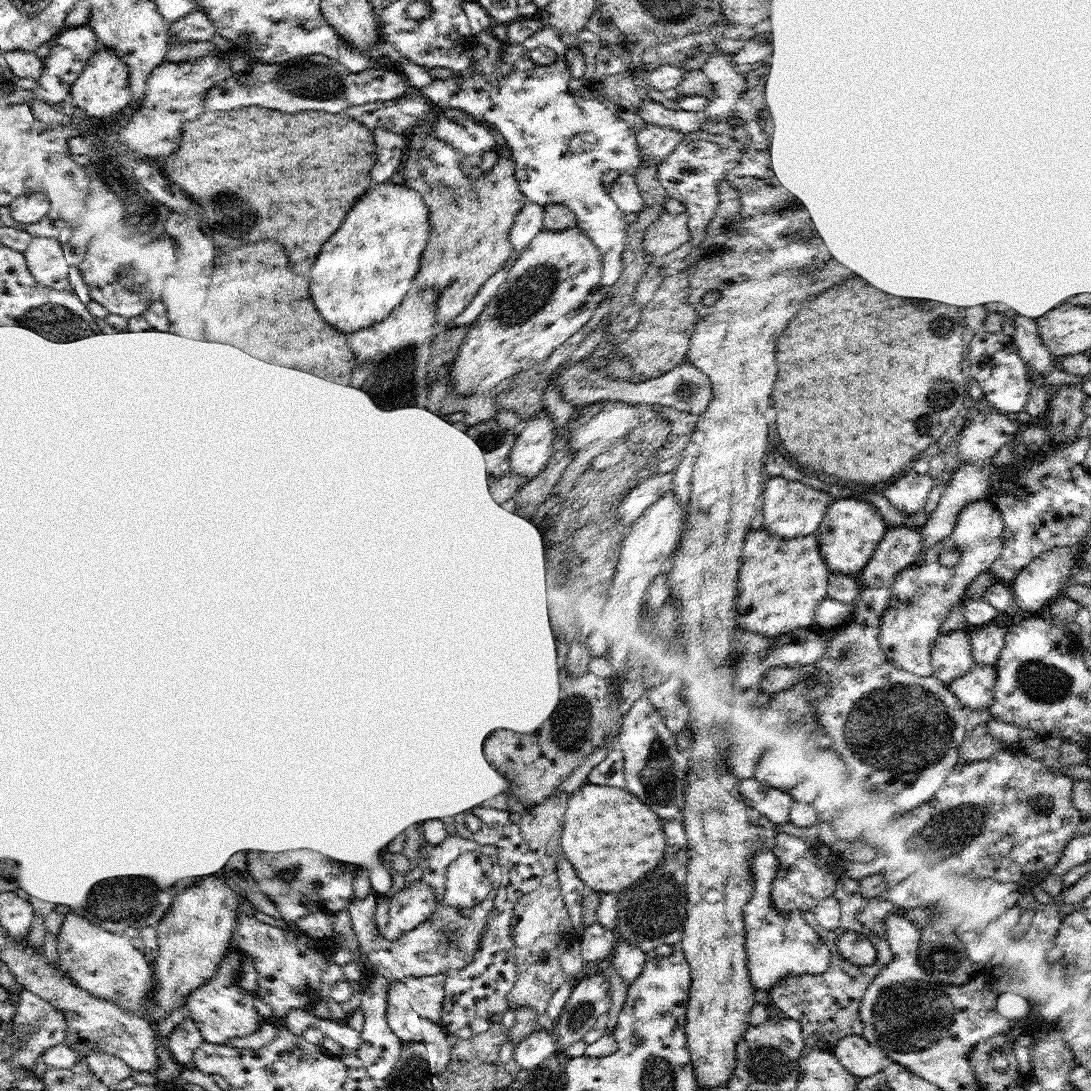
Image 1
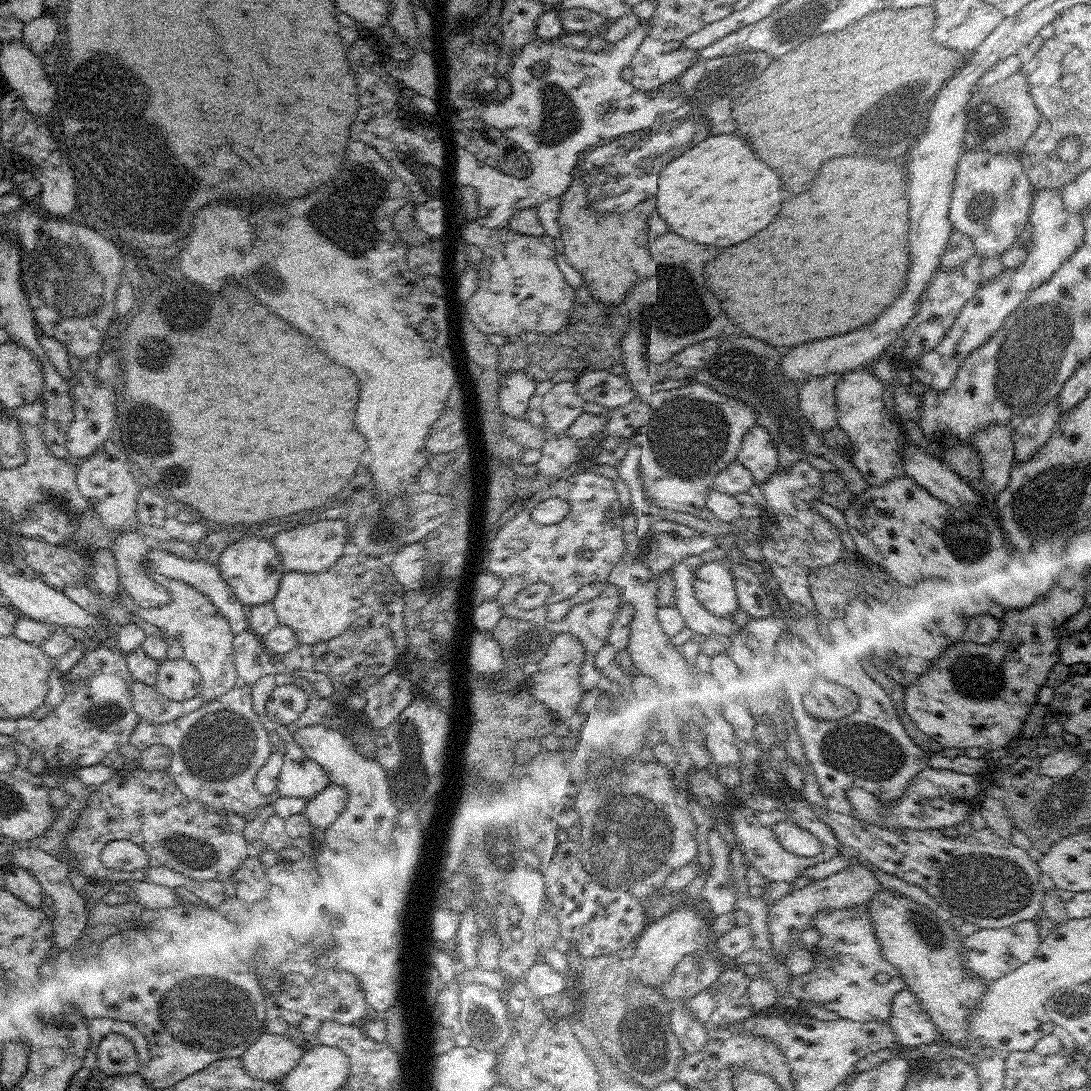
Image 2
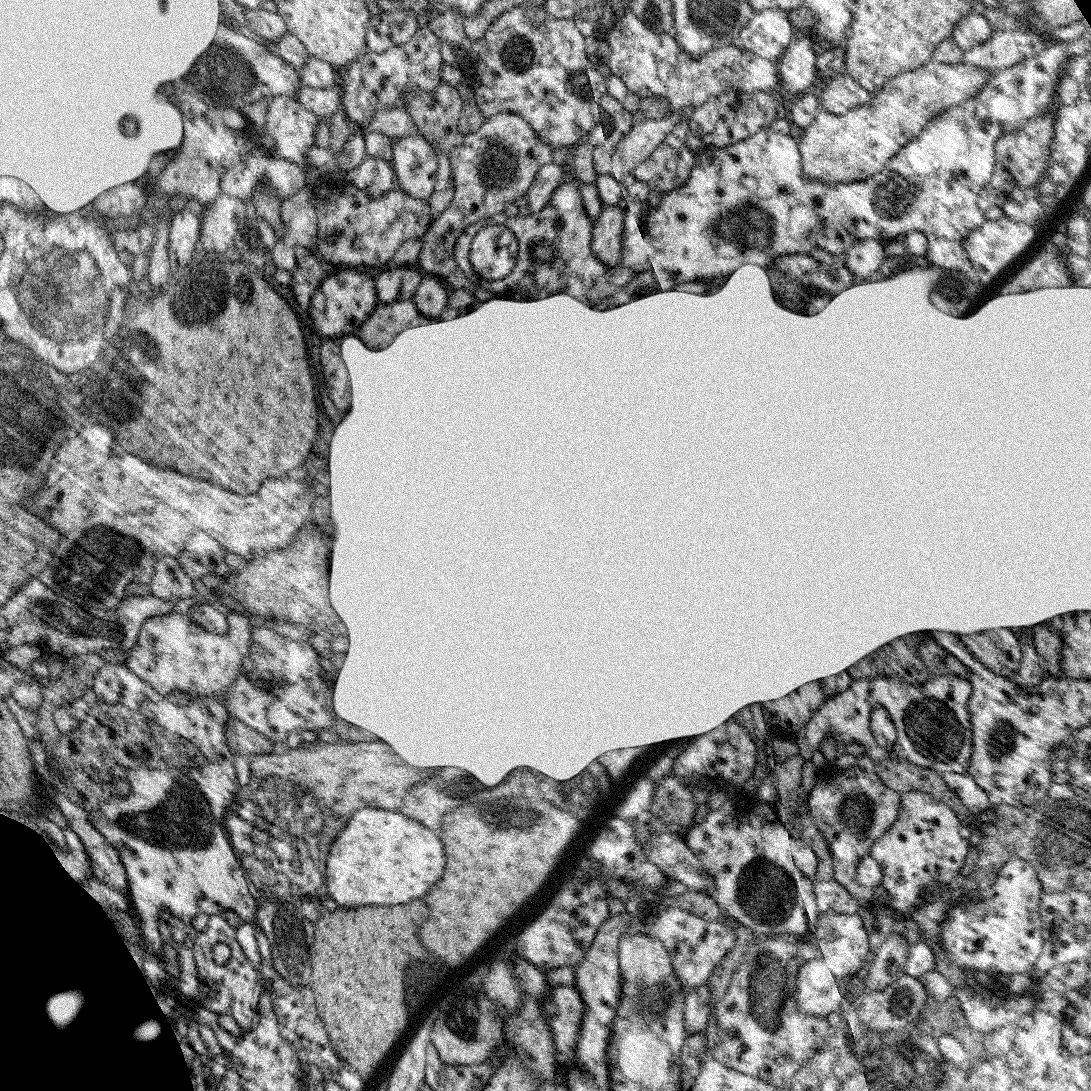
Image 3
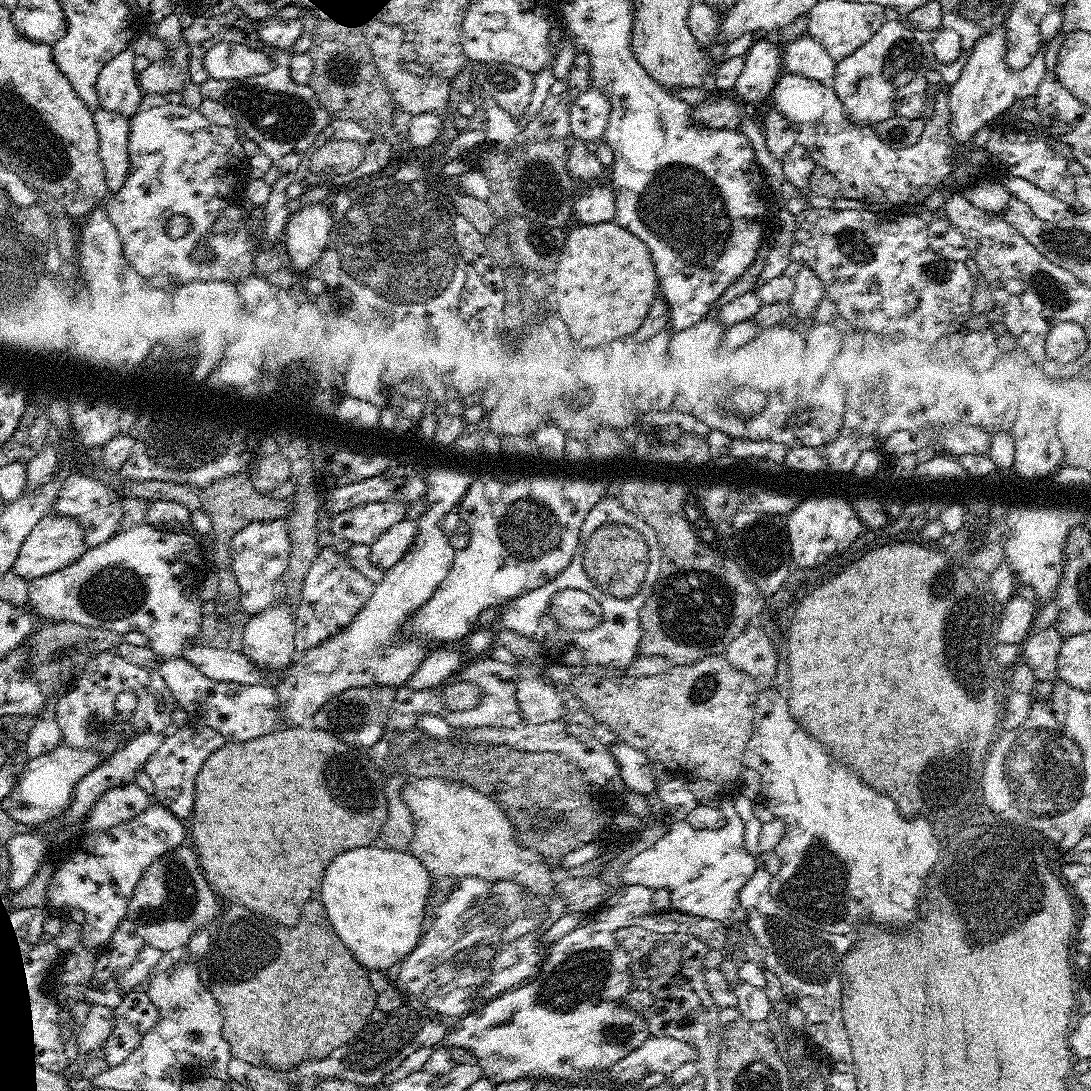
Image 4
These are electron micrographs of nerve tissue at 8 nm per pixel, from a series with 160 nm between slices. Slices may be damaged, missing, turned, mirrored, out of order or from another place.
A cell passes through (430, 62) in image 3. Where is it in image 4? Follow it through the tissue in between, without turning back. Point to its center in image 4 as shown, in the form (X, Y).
(1037, 454)

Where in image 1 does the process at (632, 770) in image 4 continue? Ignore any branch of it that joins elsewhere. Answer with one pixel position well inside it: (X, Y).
(530, 451)

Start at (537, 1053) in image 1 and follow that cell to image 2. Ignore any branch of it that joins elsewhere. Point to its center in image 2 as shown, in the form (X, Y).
(540, 978)

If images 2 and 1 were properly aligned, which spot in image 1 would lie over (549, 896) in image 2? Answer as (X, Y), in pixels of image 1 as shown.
(521, 974)

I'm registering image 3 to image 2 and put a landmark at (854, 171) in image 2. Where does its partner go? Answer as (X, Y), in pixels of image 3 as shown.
(447, 947)

